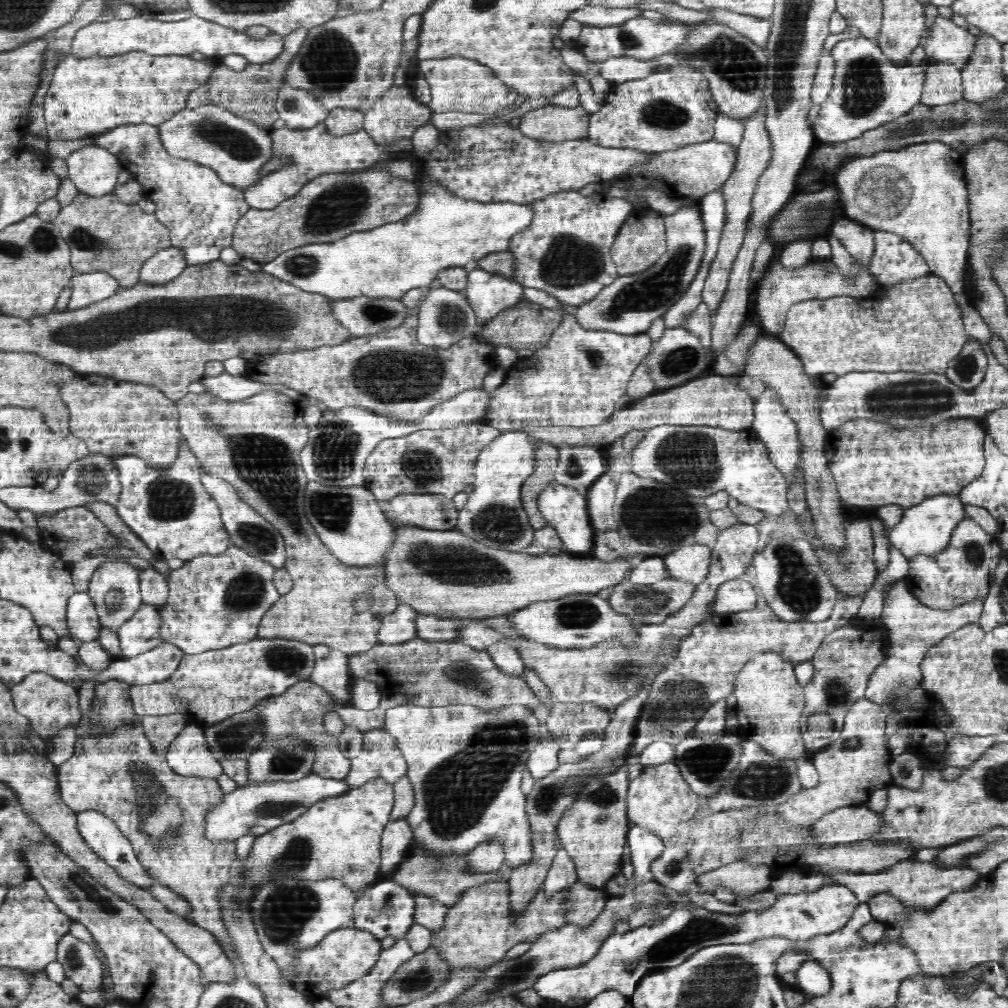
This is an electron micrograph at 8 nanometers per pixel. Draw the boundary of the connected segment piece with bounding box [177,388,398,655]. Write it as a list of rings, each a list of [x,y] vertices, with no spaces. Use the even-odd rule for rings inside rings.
[[[267,389],[260,393],[254,393],[254,396],[249,396],[244,400],[238,400],[236,402],[228,402],[227,400],[219,399],[217,396],[210,394],[206,391],[204,394],[194,394],[189,392],[186,396],[183,396],[180,400],[177,400],[177,407],[179,410],[179,427],[182,431],[184,441],[188,444],[188,449],[196,455],[199,460],[202,470],[208,472],[210,475],[220,478],[225,482],[232,485],[238,496],[246,503],[249,504],[259,515],[262,515],[270,524],[274,525],[280,531],[283,536],[283,541],[286,545],[286,564],[285,568],[289,572],[291,579],[293,580],[292,589],[286,594],[281,596],[276,604],[270,607],[270,610],[266,612],[265,616],[261,620],[260,628],[258,628],[258,637],[286,637],[292,640],[301,640],[302,642],[315,645],[325,644],[331,649],[342,651],[347,655],[357,655],[362,652],[369,651],[376,643],[378,643],[378,631],[382,624],[382,619],[385,615],[389,615],[396,610],[398,606],[398,598],[394,589],[386,587],[386,575],[383,566],[374,567],[362,567],[358,565],[347,565],[342,563],[337,556],[330,553],[330,549],[326,547],[326,544],[322,543],[322,539],[318,537],[318,533],[314,531],[314,527],[309,523],[306,512],[304,512],[304,500],[306,486],[310,482],[305,476],[305,472],[302,468],[300,452],[302,448],[308,444],[309,429],[305,421],[303,420],[303,414],[305,408],[300,405],[300,402],[296,399],[292,400],[283,393],[278,393],[272,389]]]

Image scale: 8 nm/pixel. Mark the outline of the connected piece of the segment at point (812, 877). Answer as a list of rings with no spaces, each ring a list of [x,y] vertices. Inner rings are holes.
[[[784,872],[770,882],[770,888],[775,895],[798,894],[800,892],[813,893],[824,885],[835,883],[835,880],[825,878],[821,873]]]

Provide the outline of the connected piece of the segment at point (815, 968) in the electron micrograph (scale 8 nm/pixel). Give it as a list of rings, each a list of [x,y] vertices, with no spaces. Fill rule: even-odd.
[[[814,961],[804,962],[796,973],[795,988],[809,995],[825,996],[833,988],[830,971]]]

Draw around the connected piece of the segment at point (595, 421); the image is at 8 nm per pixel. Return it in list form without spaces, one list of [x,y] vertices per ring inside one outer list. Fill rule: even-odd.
[[[574,314],[562,316],[558,328],[548,344],[529,357],[517,360],[506,372],[506,380],[490,391],[488,410],[483,422],[505,431],[519,431],[527,426],[594,427],[606,423],[618,408],[629,403],[625,400],[628,383],[637,366],[652,350],[653,339],[645,333],[620,335],[616,332],[585,330]]]

